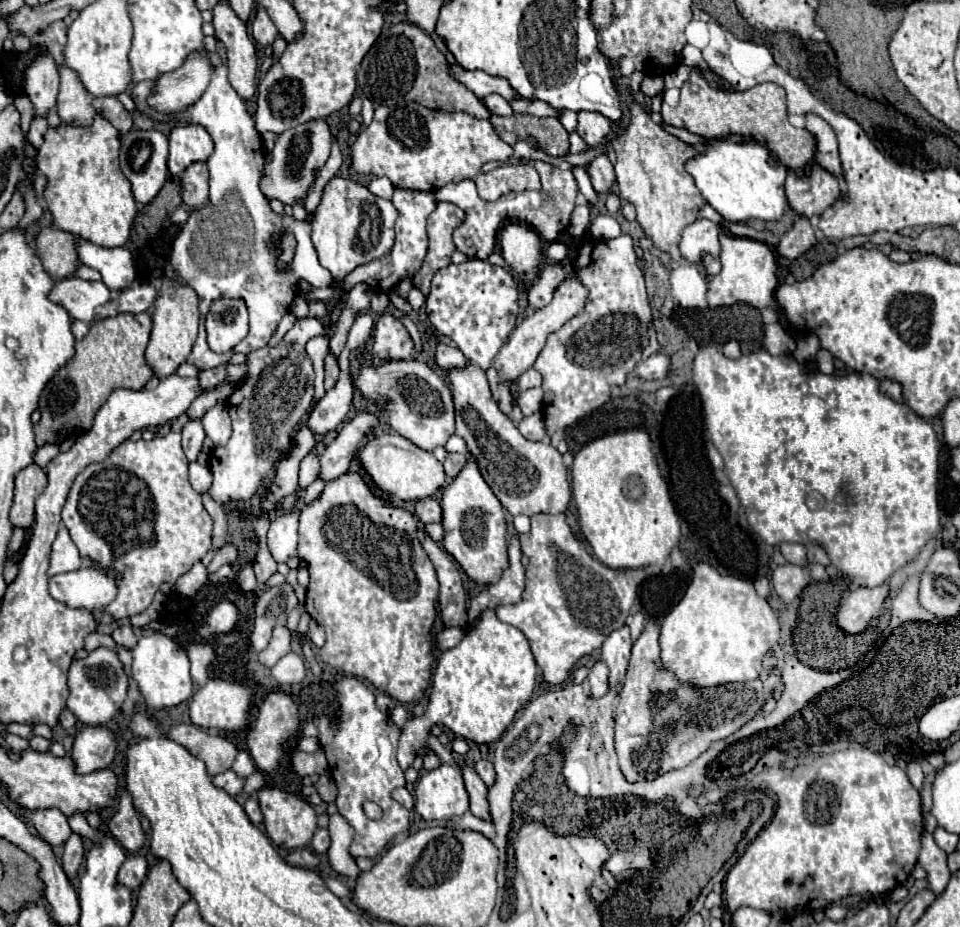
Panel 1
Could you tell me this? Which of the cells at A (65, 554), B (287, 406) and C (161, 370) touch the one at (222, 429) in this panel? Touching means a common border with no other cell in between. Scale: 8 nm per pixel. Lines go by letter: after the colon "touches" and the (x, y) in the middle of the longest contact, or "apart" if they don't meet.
A: apart
B: touches (232, 426)
C: apart

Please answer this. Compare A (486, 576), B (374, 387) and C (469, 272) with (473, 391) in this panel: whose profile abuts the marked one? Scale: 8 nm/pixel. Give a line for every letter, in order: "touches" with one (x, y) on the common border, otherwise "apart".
A: touches (486, 481)
B: touches (453, 404)
C: touches (477, 365)

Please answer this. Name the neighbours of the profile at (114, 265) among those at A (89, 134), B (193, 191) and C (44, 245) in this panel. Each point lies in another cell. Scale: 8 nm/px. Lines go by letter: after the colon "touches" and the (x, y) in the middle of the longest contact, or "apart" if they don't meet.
A: touches (100, 245)
B: apart
C: touches (77, 252)

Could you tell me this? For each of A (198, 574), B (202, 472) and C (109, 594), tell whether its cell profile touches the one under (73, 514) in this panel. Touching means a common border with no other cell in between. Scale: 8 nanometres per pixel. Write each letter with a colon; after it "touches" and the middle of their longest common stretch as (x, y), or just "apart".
A: touches (187, 571)
B: touches (189, 481)
C: touches (108, 574)

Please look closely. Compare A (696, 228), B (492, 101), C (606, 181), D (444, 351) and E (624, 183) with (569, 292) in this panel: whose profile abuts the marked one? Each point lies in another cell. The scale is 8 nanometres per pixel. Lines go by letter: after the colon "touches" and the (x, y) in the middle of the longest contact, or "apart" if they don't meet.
A: apart
B: apart
C: apart
D: apart
E: apart

